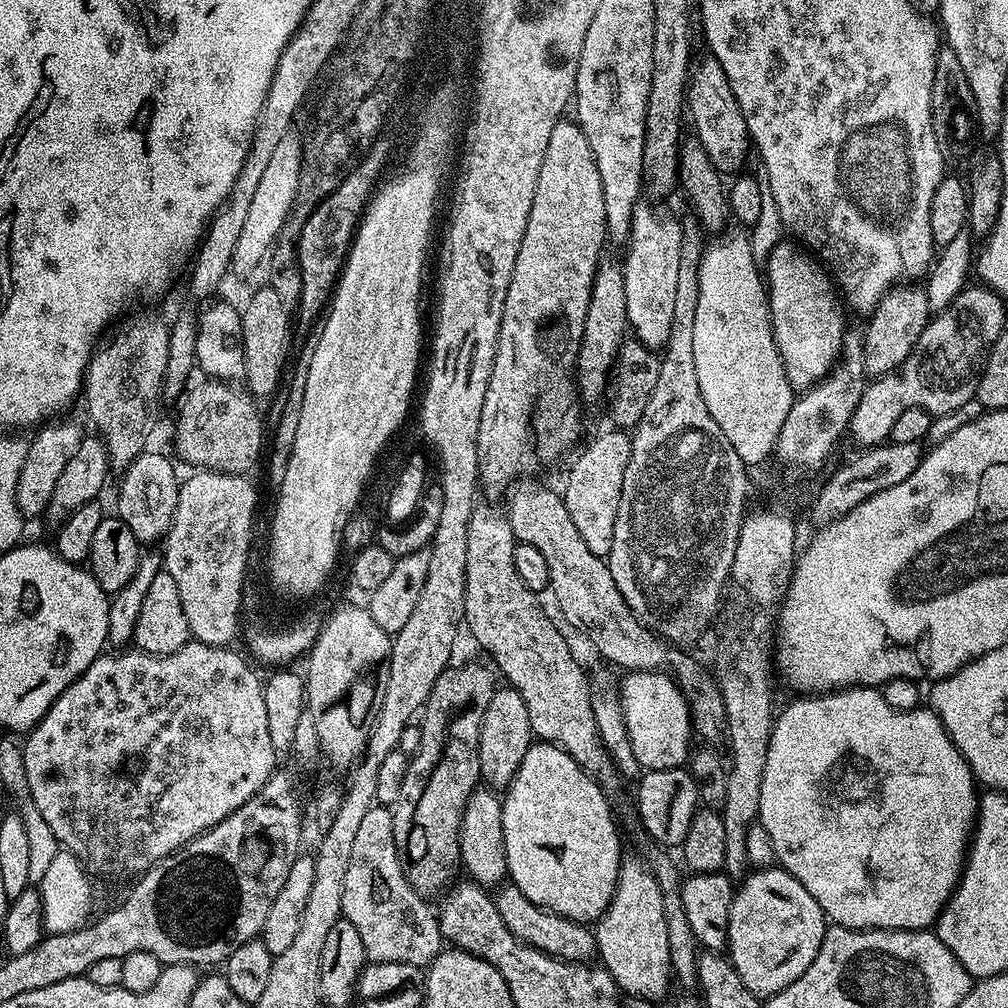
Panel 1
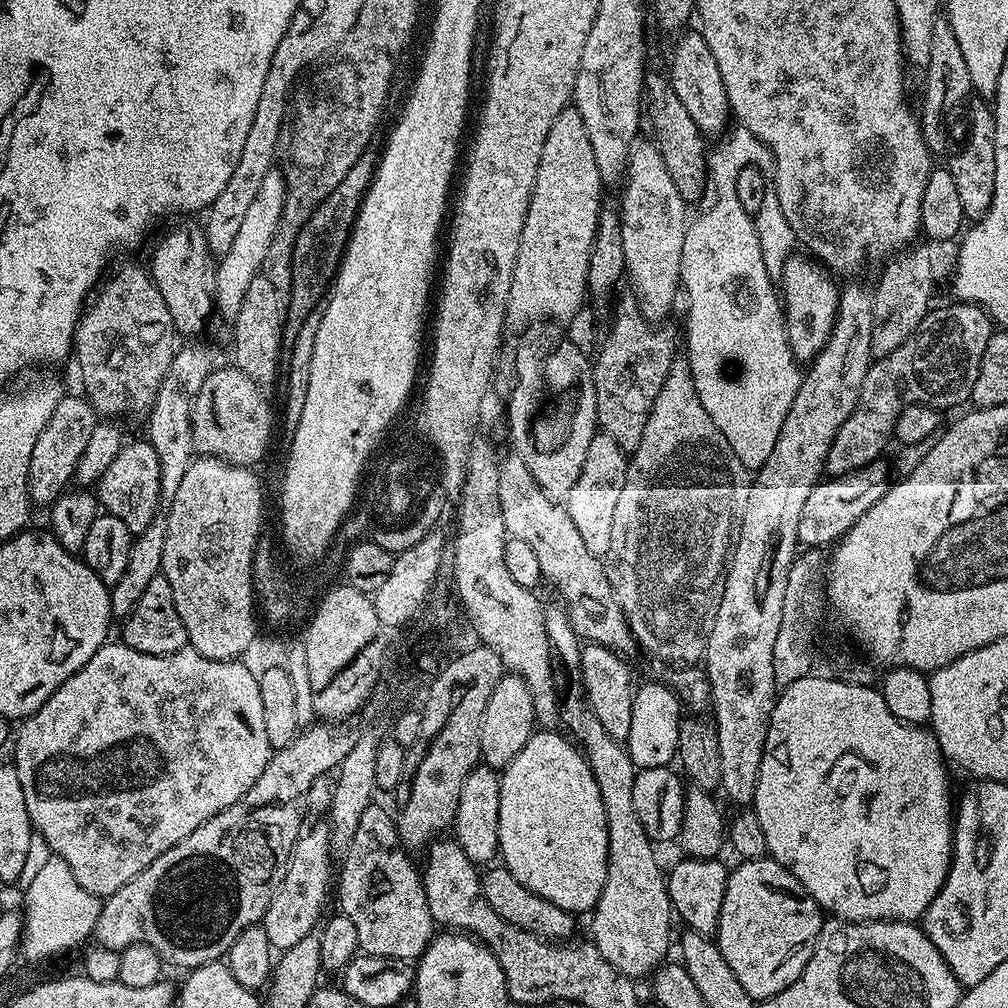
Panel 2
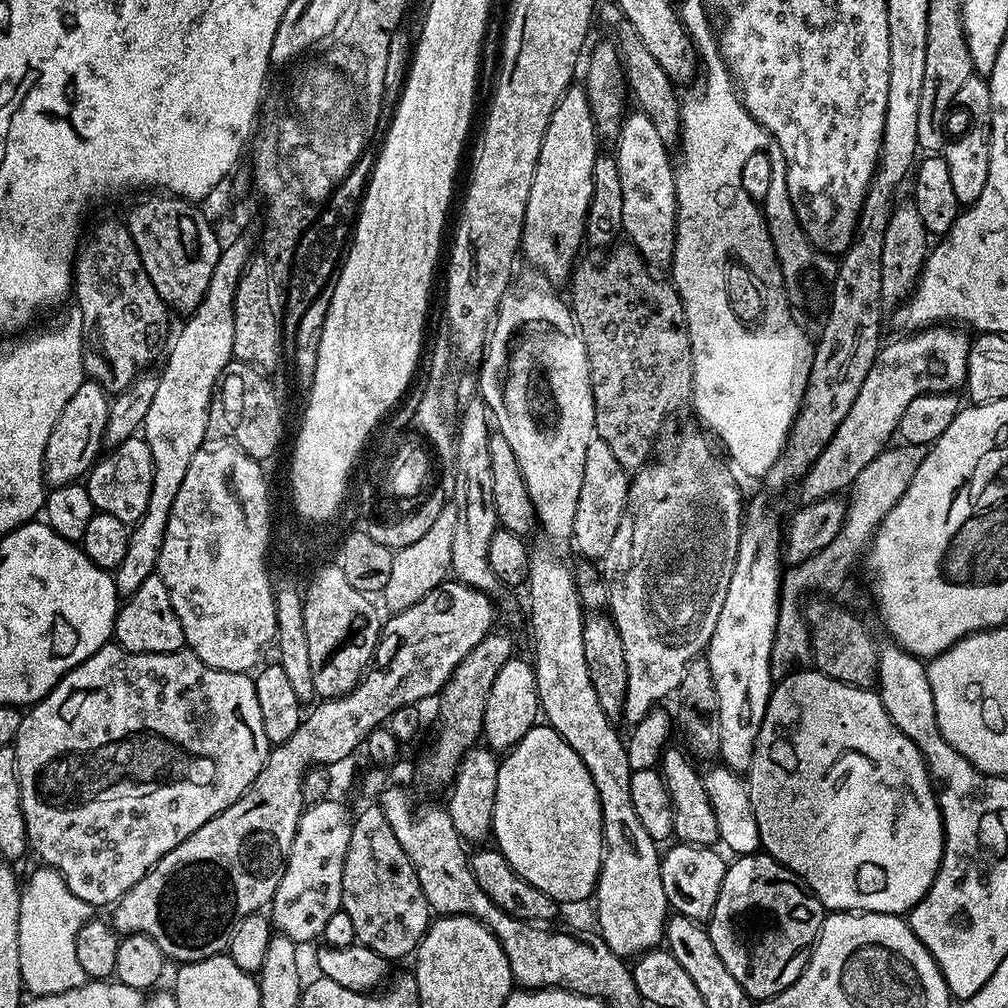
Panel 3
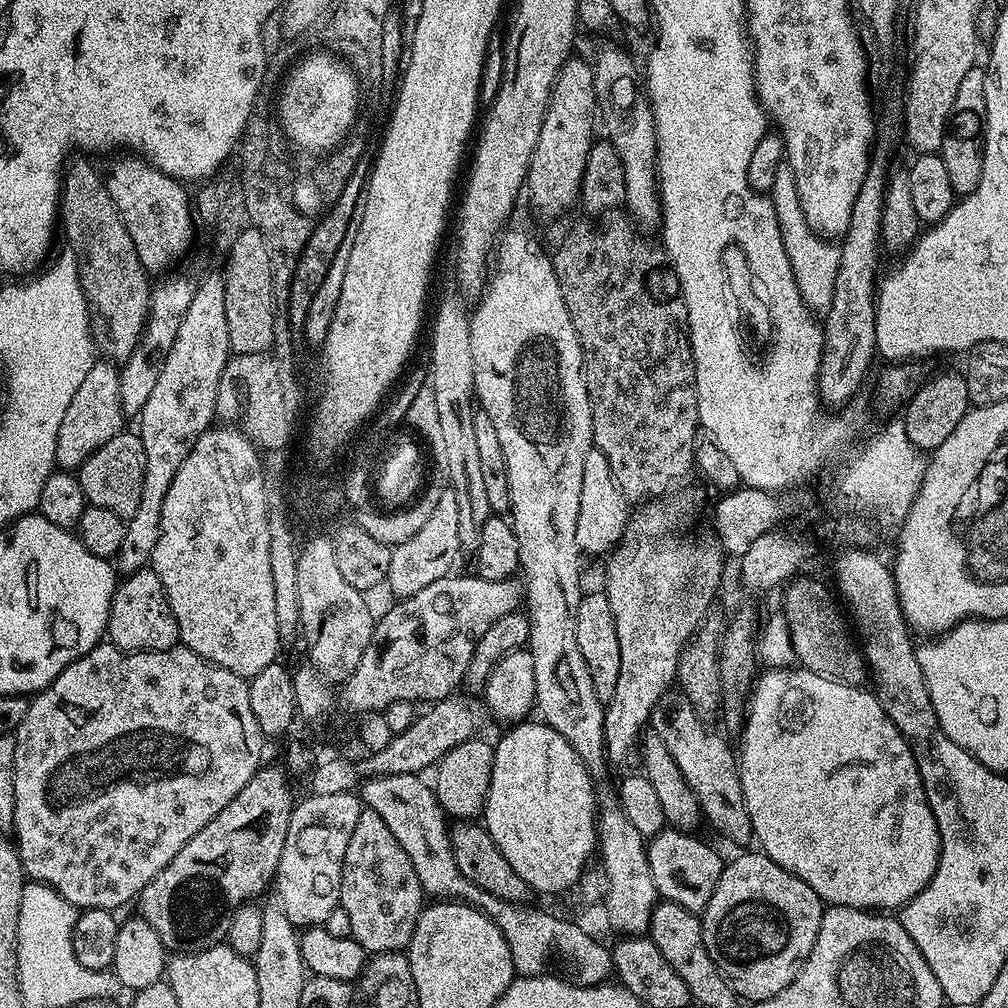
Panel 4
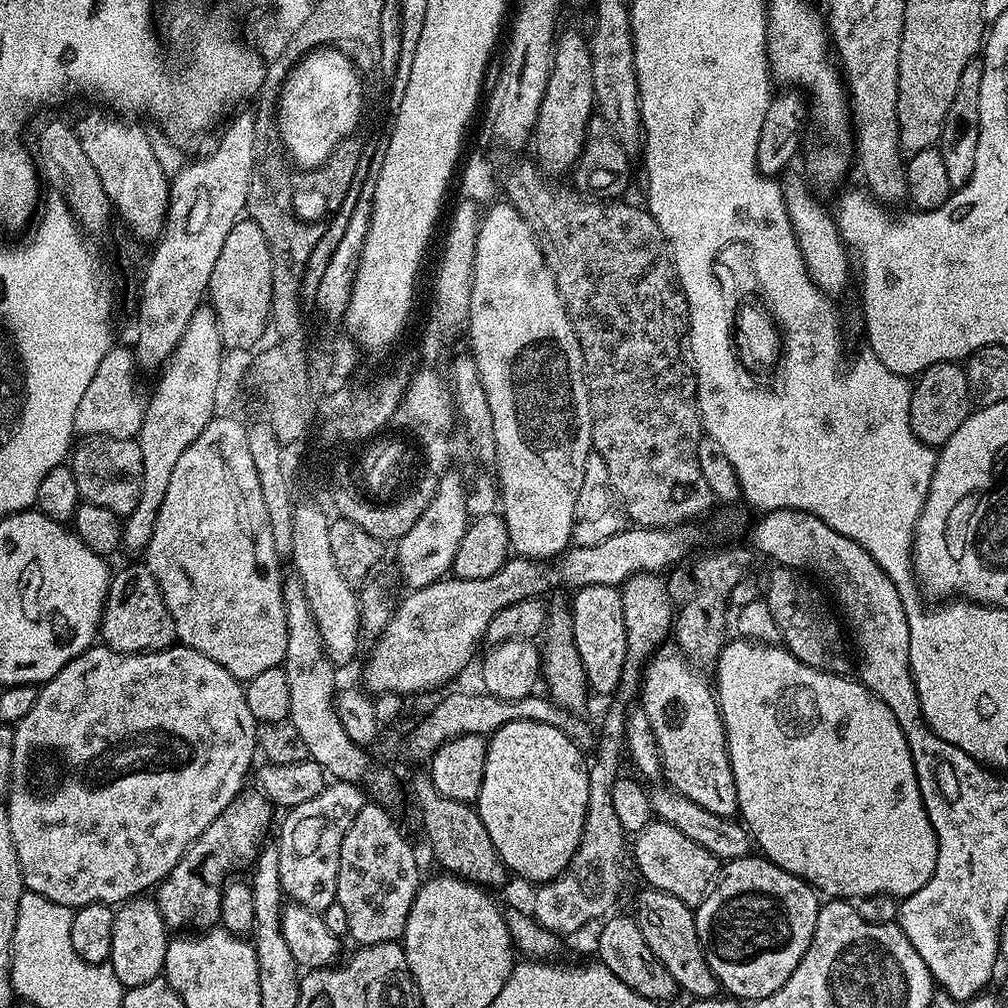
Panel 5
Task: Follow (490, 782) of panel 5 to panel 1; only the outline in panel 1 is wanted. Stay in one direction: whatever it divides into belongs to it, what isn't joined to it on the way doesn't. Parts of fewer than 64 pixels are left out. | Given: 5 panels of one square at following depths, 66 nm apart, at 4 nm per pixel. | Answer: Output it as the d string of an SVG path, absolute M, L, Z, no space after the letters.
M534 742L518 766L518 774L509 782L502 796L502 830L506 838L506 862L511 883L530 902L548 912L557 912L576 920L579 924L591 925L600 919L612 901L612 895L620 873L620 836L616 833L618 820L612 817L609 797L574 762L566 750L553 744Z

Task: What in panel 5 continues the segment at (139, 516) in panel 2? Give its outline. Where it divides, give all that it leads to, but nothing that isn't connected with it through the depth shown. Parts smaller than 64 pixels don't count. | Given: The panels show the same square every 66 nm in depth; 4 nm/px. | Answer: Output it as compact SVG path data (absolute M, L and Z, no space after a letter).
M99 434L81 439L70 456L74 482L78 482L81 501L106 506L121 518L131 514L142 498L142 450L135 439L123 440Z

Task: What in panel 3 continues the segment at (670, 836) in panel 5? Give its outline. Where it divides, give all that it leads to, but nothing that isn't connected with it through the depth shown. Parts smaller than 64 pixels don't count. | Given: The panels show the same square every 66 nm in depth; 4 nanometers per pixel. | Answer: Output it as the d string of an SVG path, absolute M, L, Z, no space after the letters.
M676 842L668 847L663 849L660 857L660 873L669 909L691 920L706 922L712 916L714 902L718 902L718 890L722 890L722 878L728 869L726 860L712 846L703 848L697 844Z

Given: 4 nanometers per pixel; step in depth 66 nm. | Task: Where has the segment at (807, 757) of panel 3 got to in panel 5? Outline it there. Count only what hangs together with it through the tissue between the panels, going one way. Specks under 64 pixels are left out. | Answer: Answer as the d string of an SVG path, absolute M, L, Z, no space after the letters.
M729 639L720 652L714 669L714 691L716 703L720 706L720 717L724 720L724 736L728 739L728 757L734 770L734 786L738 792L738 816L745 828L751 833L755 847L772 863L782 870L802 878L811 884L817 893L828 898L843 898L855 901L855 896L896 896L903 898L922 890L934 874L938 862L938 842L934 826L926 814L910 746L886 702L879 700L859 679L847 675L836 676L832 672L823 672L806 666L794 654L775 643L759 643L747 639Z

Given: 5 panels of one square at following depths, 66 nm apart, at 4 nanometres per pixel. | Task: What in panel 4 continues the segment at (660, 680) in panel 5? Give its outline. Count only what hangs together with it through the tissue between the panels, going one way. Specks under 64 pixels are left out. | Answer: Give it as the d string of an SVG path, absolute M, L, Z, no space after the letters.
M669 690L654 706L650 728L666 742L666 750L674 754L682 778L690 782L690 790L694 790L698 798L703 819L707 823L709 820L726 839L744 844L753 839L753 834L750 814L746 814L746 798L742 798L738 756L733 745L731 748L714 729L704 724L707 724L705 717L697 712L682 691Z

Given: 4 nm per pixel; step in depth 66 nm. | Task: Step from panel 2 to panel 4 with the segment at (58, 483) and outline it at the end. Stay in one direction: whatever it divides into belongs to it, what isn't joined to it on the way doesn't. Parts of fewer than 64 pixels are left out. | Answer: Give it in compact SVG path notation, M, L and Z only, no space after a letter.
M93 363L90 374L86 374L82 386L78 386L66 410L66 418L62 418L62 426L58 428L56 462L61 469L79 470L96 448L102 447L109 438L125 427L126 417L120 408L118 394L120 373L115 363L103 363Z

